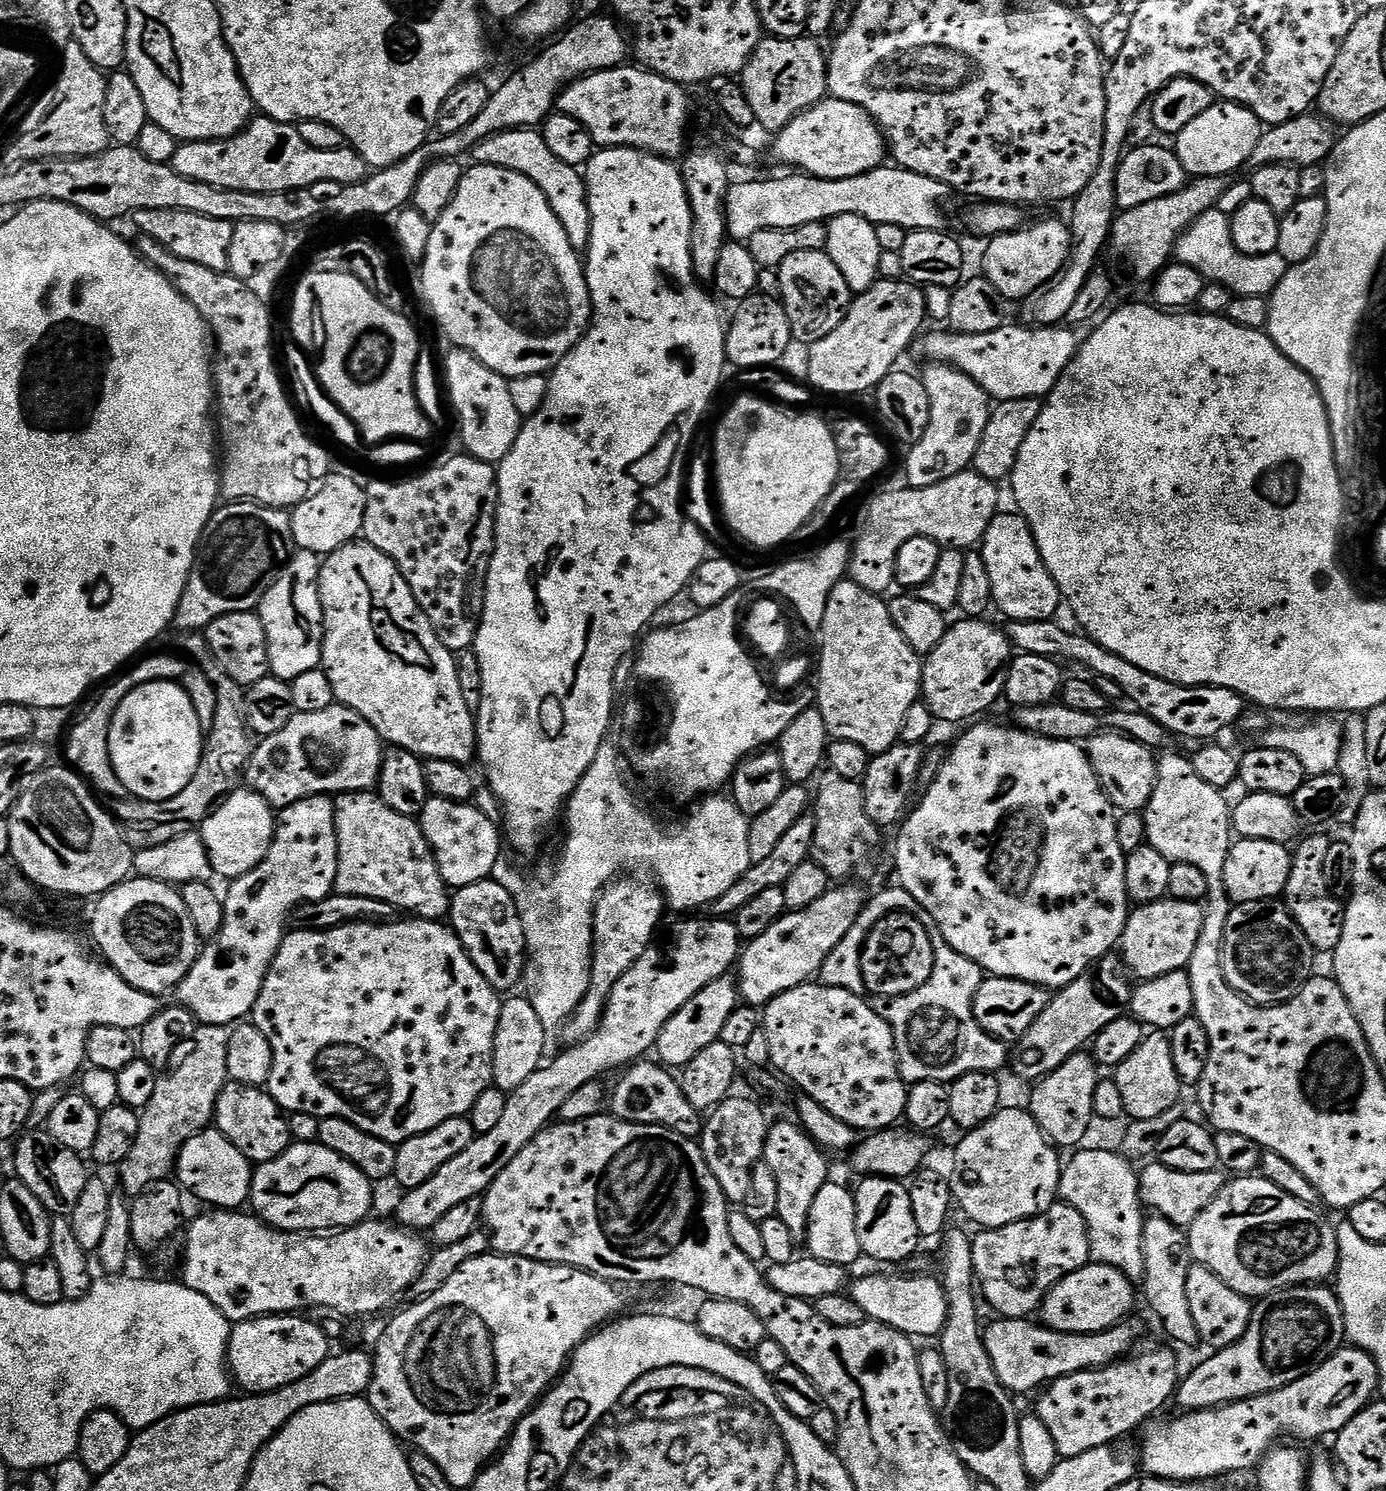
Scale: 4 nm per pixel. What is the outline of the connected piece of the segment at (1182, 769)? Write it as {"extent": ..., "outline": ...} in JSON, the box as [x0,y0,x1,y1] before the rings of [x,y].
{"extent":[1142,752,1234,908],"outline":[[[1168,752],[1159,757],[1156,766],[1156,785],[1150,802],[1142,810],[1148,835],[1147,847],[1158,850],[1173,864],[1185,864],[1202,870],[1208,887],[1207,907],[1220,908],[1229,903],[1224,885],[1226,858],[1234,843],[1234,829],[1230,804],[1224,801],[1225,793],[1202,782],[1187,755]]]}

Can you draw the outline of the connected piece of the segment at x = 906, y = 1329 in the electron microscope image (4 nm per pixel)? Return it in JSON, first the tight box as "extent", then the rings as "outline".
{"extent":[850,1275,948,1338],"outline":[[[935,1275],[932,1276],[864,1276],[861,1280],[853,1279],[850,1284],[850,1294],[858,1306],[862,1306],[865,1317],[869,1321],[885,1324],[894,1330],[903,1332],[909,1338],[916,1336],[939,1337],[940,1331],[946,1326],[948,1303],[944,1293],[944,1285]]]}

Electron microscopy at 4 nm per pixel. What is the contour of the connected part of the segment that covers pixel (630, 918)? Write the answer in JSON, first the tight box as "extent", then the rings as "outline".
{"extent":[560,878,666,1045],"outline":[[[620,878],[609,884],[596,901],[588,989],[575,1014],[560,1029],[560,1038],[565,1045],[580,1044],[596,1032],[618,978],[622,978],[622,974],[626,974],[626,970],[630,970],[632,964],[638,962],[644,949],[653,943],[652,935],[660,924],[660,915],[666,912],[663,895],[651,883],[639,884],[636,880],[624,879],[628,878]]]}

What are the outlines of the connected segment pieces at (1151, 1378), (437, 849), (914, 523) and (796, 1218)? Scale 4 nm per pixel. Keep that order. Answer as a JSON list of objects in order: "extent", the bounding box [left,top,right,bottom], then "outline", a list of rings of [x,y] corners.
[{"extent":[1035,1344,1176,1458],"outline":[[[1164,1344],[1137,1347],[1115,1364],[1058,1378],[1039,1393],[1035,1415],[1040,1417],[1046,1430],[1050,1430],[1061,1458],[1086,1454],[1086,1450],[1098,1446],[1115,1445],[1127,1432],[1147,1424],[1167,1400],[1169,1403],[1175,1397],[1176,1356],[1167,1348],[1169,1345]]]},{"extent":[418,796,502,889],"outline":[[[432,796],[420,811],[418,823],[426,842],[436,854],[438,870],[449,889],[465,888],[489,879],[495,873],[496,863],[502,859],[502,832],[497,821],[482,814],[475,803]]]},{"extent":[847,470,1000,594],"outline":[[[965,470],[954,474],[954,478],[946,478],[942,482],[934,482],[934,486],[910,488],[901,486],[897,492],[888,492],[880,496],[872,504],[868,512],[868,521],[856,540],[856,548],[851,549],[847,575],[858,586],[877,594],[884,594],[888,587],[893,587],[896,575],[894,562],[898,558],[898,550],[910,542],[915,536],[925,536],[937,540],[941,546],[951,546],[961,550],[972,550],[983,541],[990,522],[996,517],[1000,504],[1000,492],[997,481],[982,478],[974,470]]]},{"extent":[763,1123,829,1242],"outline":[[[773,1123],[768,1130],[764,1143],[763,1163],[774,1170],[774,1182],[778,1182],[778,1210],[776,1216],[790,1230],[797,1242],[803,1241],[808,1235],[810,1222],[810,1206],[814,1206],[814,1198],[818,1198],[818,1190],[829,1183],[828,1160],[819,1144],[808,1137],[807,1132],[799,1123]]]}]

